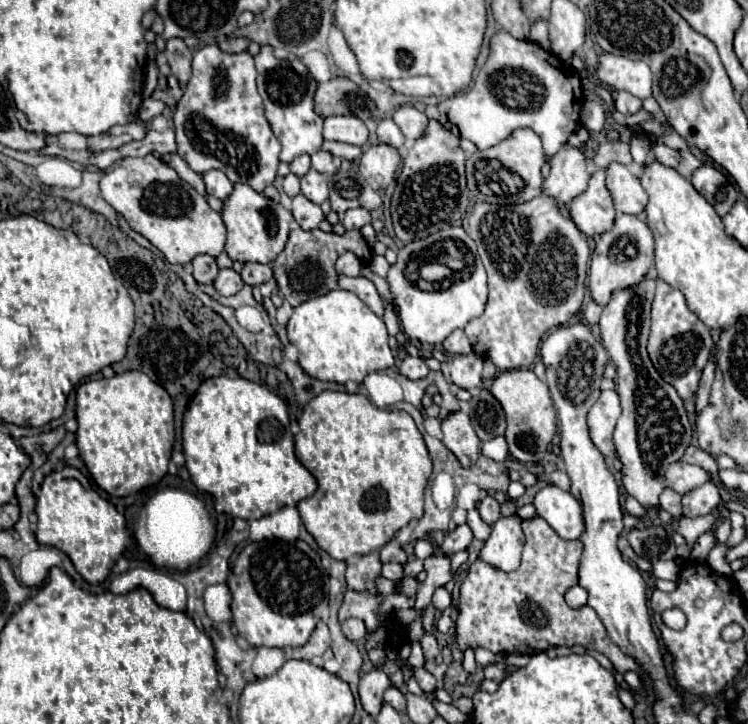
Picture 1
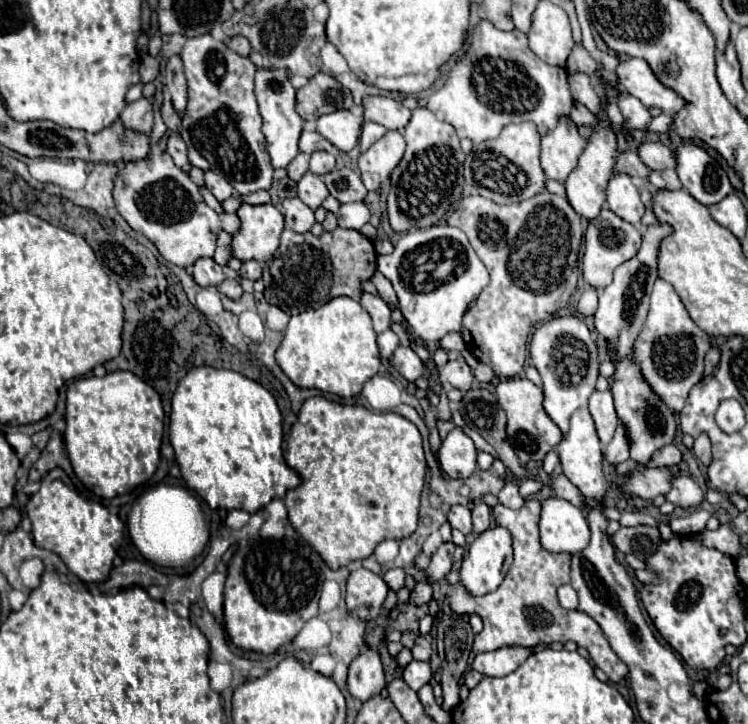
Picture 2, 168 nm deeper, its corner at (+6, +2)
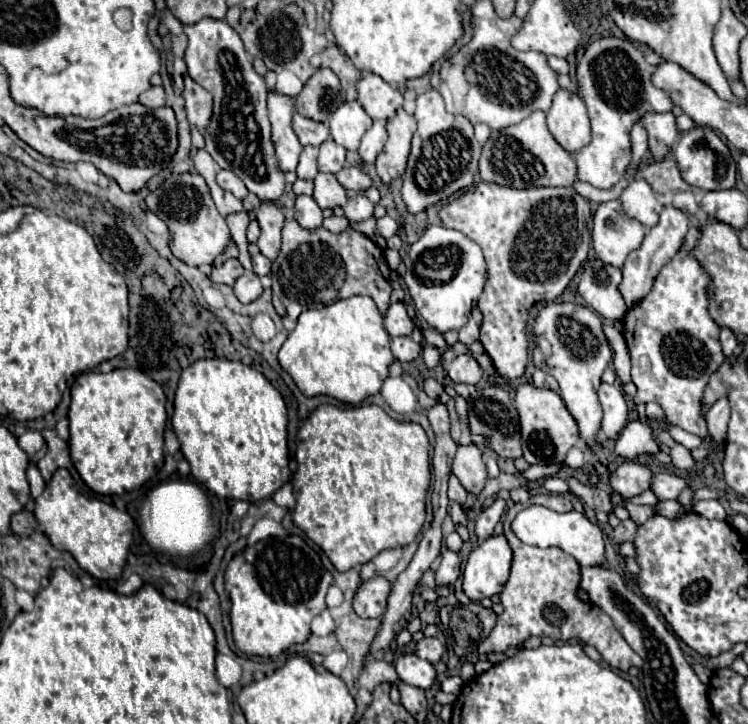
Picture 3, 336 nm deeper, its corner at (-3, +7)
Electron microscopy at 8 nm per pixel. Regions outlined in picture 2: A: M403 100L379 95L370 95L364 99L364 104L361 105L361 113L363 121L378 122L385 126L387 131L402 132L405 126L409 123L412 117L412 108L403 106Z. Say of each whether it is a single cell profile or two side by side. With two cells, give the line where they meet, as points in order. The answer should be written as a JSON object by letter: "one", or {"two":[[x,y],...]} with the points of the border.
{"A":"one"}

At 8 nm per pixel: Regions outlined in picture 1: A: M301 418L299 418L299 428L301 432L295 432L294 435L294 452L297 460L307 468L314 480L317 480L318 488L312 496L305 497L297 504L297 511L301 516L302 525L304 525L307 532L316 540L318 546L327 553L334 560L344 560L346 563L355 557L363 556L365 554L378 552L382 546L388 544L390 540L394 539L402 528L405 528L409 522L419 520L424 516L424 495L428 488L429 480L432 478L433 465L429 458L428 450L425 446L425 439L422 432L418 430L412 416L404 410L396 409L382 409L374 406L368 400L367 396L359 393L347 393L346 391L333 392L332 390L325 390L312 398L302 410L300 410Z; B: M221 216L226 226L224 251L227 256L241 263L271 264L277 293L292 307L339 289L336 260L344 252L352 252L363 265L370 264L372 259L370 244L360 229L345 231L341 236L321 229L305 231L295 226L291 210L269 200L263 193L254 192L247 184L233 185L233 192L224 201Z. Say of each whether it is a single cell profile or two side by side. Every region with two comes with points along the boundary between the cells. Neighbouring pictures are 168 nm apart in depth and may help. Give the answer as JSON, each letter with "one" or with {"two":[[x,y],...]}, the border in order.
{"A":"one","B":{"two":[[294,225],[290,229],[284,248],[271,263]]}}

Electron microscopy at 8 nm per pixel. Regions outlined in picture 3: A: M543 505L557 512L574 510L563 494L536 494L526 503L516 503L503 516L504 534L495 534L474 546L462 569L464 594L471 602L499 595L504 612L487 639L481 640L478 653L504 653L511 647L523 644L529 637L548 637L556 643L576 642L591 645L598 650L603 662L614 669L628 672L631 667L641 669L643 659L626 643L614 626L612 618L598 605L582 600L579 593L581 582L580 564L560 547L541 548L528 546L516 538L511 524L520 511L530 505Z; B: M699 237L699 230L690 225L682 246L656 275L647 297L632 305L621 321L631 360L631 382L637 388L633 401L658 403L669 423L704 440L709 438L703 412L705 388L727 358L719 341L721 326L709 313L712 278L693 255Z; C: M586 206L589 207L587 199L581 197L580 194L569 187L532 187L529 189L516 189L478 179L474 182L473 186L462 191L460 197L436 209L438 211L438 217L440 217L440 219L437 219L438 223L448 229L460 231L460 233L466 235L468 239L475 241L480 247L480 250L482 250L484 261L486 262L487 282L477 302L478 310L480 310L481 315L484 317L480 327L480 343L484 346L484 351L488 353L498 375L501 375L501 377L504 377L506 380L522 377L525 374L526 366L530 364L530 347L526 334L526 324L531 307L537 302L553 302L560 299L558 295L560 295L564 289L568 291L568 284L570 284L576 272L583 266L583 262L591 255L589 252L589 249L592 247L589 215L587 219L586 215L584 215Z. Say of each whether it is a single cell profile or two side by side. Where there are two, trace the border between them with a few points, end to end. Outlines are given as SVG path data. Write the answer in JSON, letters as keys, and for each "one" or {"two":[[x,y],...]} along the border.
{"A":{"two":[[504,534],[511,549],[512,558],[509,575],[499,594]]},"B":"one","C":"one"}

